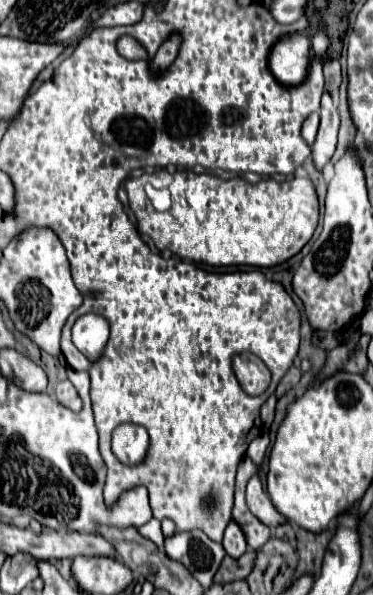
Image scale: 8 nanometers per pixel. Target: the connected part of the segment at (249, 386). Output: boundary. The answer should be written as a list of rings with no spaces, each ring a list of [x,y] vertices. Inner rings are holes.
[[[240,353],[232,361],[234,373],[248,395],[262,395],[270,385],[270,373],[262,359],[252,353]]]

